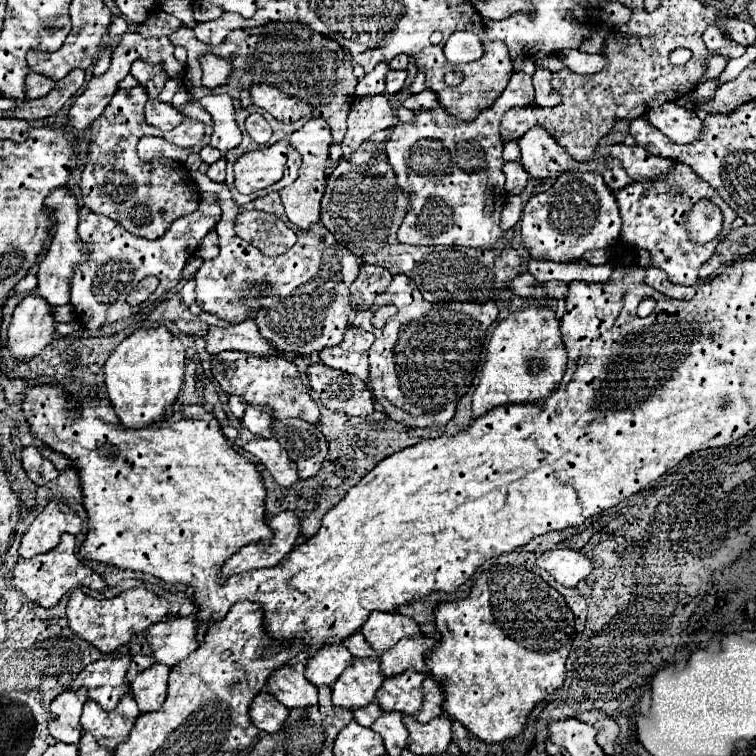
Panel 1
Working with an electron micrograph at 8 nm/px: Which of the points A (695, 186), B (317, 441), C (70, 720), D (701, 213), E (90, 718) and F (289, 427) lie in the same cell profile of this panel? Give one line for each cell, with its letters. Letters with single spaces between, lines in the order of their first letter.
A
B F
C
D
E

